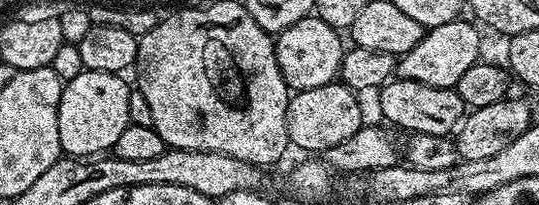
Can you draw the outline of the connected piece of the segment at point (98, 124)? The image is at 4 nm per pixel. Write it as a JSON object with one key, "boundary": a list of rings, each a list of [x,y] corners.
{"boundary":[[[85,69],[76,77],[65,80],[58,106],[58,124],[60,145],[67,156],[98,157],[113,149],[120,133],[131,124],[128,97],[132,87],[124,80],[122,75]]]}

